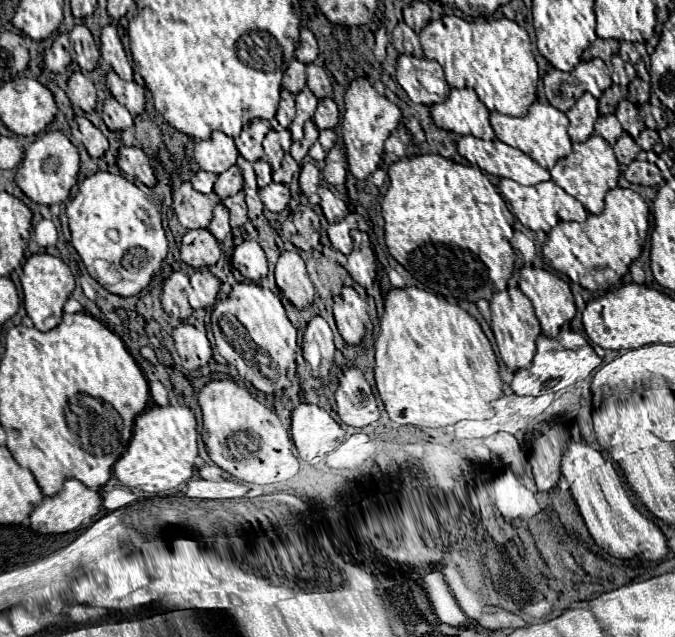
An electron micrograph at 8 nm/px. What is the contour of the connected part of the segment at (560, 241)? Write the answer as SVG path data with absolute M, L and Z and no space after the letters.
M613 188L605 196L605 210L601 214L589 214L585 222L559 222L547 234L547 242L543 244L543 262L557 270L559 274L567 274L573 282L579 282L583 288L592 291L606 291L620 282L631 262L639 258L641 246L649 228L649 208L645 200L629 190L629 188Z

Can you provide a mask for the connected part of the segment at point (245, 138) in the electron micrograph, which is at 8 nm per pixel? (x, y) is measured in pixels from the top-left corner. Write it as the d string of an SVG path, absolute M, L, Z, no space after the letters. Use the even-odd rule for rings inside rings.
M251 120L249 124L243 126L243 132L241 132L241 136L235 140L235 142L237 142L235 146L237 146L239 154L241 154L245 160L255 162L255 160L259 160L259 158L263 156L263 146L261 146L261 142L263 142L265 134L269 132L269 128L271 128L271 124L269 124L267 120Z

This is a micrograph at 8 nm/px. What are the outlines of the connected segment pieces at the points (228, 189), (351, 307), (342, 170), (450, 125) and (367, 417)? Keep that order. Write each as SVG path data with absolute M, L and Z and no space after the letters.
M231 166L227 172L219 174L219 178L215 182L215 192L221 200L237 194L241 188L243 188L243 176L241 176L241 170L237 166Z
M343 288L341 294L333 296L333 302L333 314L339 334L347 344L359 344L365 334L367 302L353 288Z
M337 148L329 150L329 154L325 158L325 166L323 166L323 176L333 186L343 186L345 184L345 176L347 176L345 158Z
M453 88L445 102L431 106L431 116L443 130L451 130L461 136L471 134L481 140L495 138L495 132L489 124L489 110L477 98L473 88Z
M349 368L335 392L335 412L347 426L369 426L379 418L379 406L369 382L359 368Z

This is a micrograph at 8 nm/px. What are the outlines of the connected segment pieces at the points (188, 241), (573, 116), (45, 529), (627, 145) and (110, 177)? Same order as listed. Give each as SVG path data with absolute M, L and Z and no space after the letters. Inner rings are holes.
M189 230L183 236L179 250L181 260L193 268L213 266L221 256L221 248L209 230Z
M585 92L571 110L567 110L569 118L569 136L573 142L583 142L593 134L593 124L599 118L597 100Z
M67 480L63 488L55 496L45 496L39 506L33 508L31 512L31 528L39 534L65 534L77 530L81 524L89 524L91 518L99 512L101 508L101 494L93 488L87 488L79 480Z
M623 132L619 138L617 138L617 142L615 142L615 156L617 156L617 160L621 162L621 164L631 164L635 158L637 158L637 154L641 152L641 148L635 144L635 140L627 134L627 132Z
M109 172L87 176L67 206L71 244L87 272L107 292L117 296L139 294L161 268L167 256L167 238L159 208L127 178ZM123 260L123 266L121 266Z

